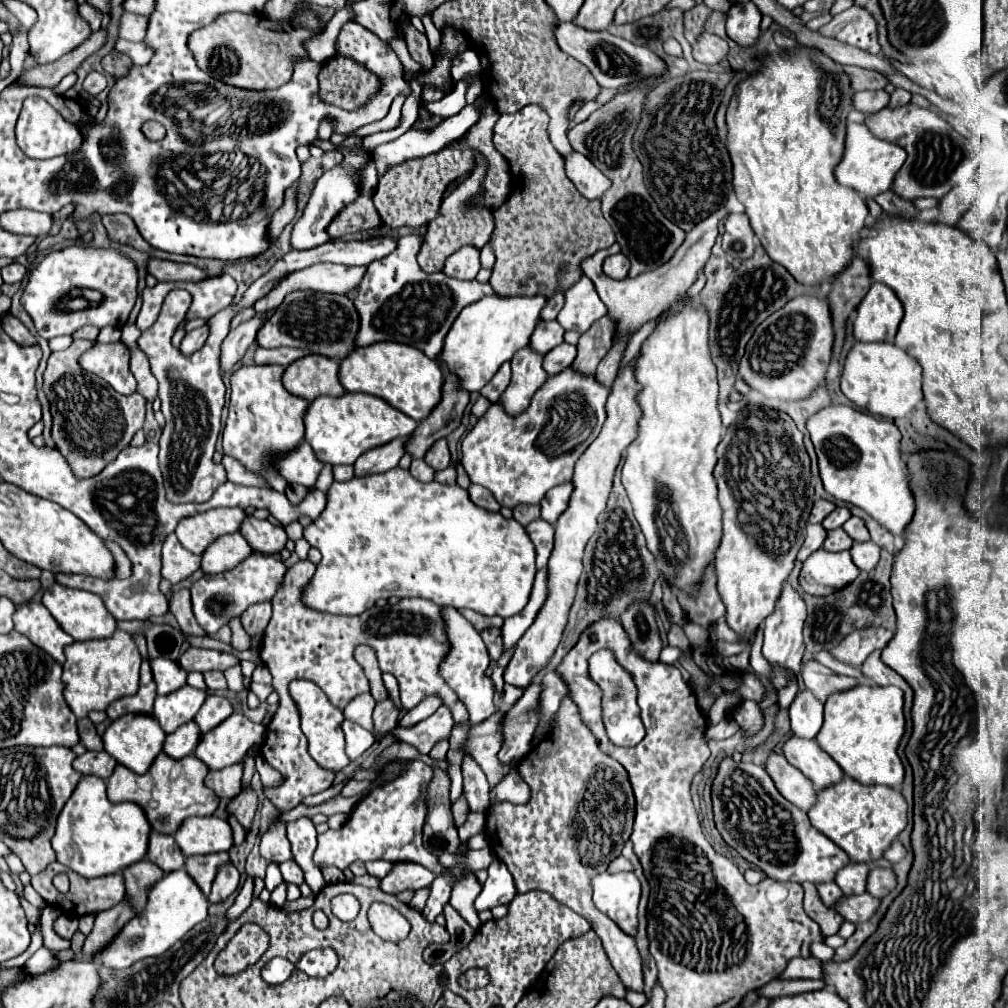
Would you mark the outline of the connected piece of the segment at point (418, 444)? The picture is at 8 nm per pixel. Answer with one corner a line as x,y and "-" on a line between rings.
443,369
443,373
445,373
445,383
443,383
441,403
431,411
431,415
425,421
417,425
417,429
413,431
413,435
409,435
405,443
405,451
413,459
423,459
435,441
455,431
469,403
469,393
457,387
459,379
453,373
447,373
447,369

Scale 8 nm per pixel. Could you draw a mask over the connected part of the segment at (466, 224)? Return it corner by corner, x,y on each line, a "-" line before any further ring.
477,165
473,175
469,175
445,201
443,201
443,207
441,207
441,215
437,219
433,219
429,225
427,225
427,231
423,235
423,245
417,253
417,261
419,261
419,267
425,271
425,273
435,273
435,271
441,271
443,265
445,265
445,259
455,253
455,249
461,249
463,245
475,245
477,249
483,249
483,245
489,241
489,235
493,231
493,217
491,217
491,211
487,209
469,209
467,207
467,201
477,195
481,191
481,179
483,179
483,171
485,171
485,165

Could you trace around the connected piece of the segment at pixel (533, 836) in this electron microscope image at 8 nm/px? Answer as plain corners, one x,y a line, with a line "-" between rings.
563,697
559,711
553,715
553,729
549,737
535,745
527,753
527,757
519,761
517,771
519,777
529,785
531,799
525,805
501,801
493,805
493,813
487,811
485,837
491,843
491,851
507,865
519,893
527,893
533,889
545,891
551,897
555,897
555,901
571,907
575,913
585,917
591,923
593,931
603,941
605,953
613,969
619,973
623,985
635,991
643,991
641,957
633,937
623,933
623,929
619,929
619,925
615,925
615,921
611,921
605,913
599,913
591,899
591,879
597,873
605,871
609,863
621,855
621,849
629,841
633,831
635,795
627,771
623,769
623,765
619,765
619,761
615,761
613,757
605,755
599,749
597,739
583,725
577,705
569,697

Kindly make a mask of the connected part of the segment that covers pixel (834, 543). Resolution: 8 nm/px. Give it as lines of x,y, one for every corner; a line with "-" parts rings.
835,529
827,533
823,549
825,551
845,551
845,549
851,549
851,545
853,545
853,539
845,533
845,529

